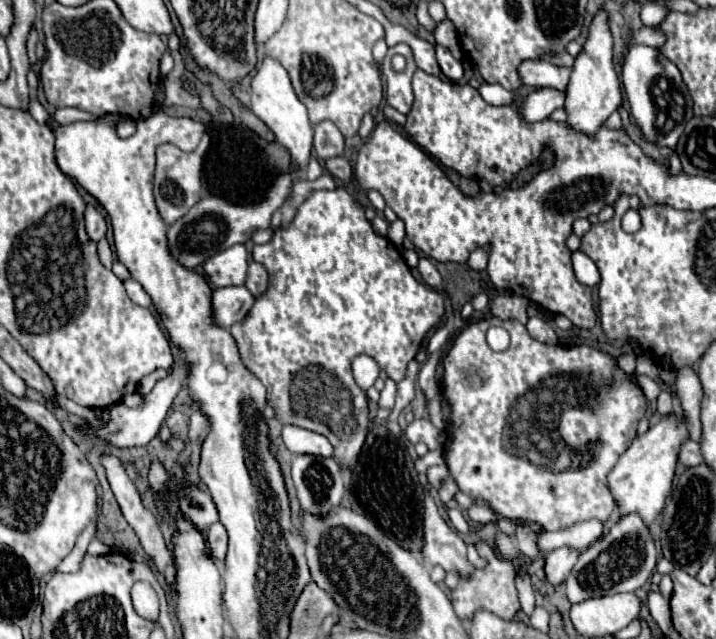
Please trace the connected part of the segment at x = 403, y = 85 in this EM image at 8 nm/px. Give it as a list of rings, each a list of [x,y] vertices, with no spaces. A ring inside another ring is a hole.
[[[399,43],[395,47],[389,47],[385,59],[383,59],[383,65],[381,65],[381,73],[387,81],[387,93],[385,93],[385,99],[391,107],[395,107],[399,113],[409,113],[411,111],[411,105],[413,105],[413,89],[411,89],[411,75],[415,73],[417,65],[413,61],[413,53],[409,49],[409,45],[405,43]],[[401,53],[405,59],[407,59],[407,67],[405,71],[397,73],[393,71],[391,67],[391,57]]]

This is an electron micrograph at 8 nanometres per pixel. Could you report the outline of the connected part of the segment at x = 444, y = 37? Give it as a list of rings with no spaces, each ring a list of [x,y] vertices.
[[[443,21],[437,25],[435,29],[435,43],[449,49],[457,59],[461,59],[461,45],[459,45],[459,39],[457,39],[457,31],[453,27],[451,21]]]

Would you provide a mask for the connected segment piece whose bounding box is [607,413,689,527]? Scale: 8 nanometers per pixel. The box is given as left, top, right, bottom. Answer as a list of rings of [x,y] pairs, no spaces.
[[[673,413],[669,417],[663,417],[661,423],[649,427],[647,433],[635,437],[635,441],[621,455],[621,459],[611,469],[607,479],[609,491],[619,507],[621,517],[635,513],[635,515],[641,515],[641,521],[645,523],[645,527],[651,527],[651,523],[659,517],[667,495],[671,493],[679,445],[685,439],[689,439],[687,427],[683,421],[677,421]]]

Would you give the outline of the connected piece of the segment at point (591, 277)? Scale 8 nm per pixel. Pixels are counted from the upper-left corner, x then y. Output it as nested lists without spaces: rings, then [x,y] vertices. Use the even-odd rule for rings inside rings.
[[[581,251],[573,253],[573,269],[577,279],[583,285],[595,287],[599,283],[599,269],[597,269],[597,265],[585,253],[581,253]]]

